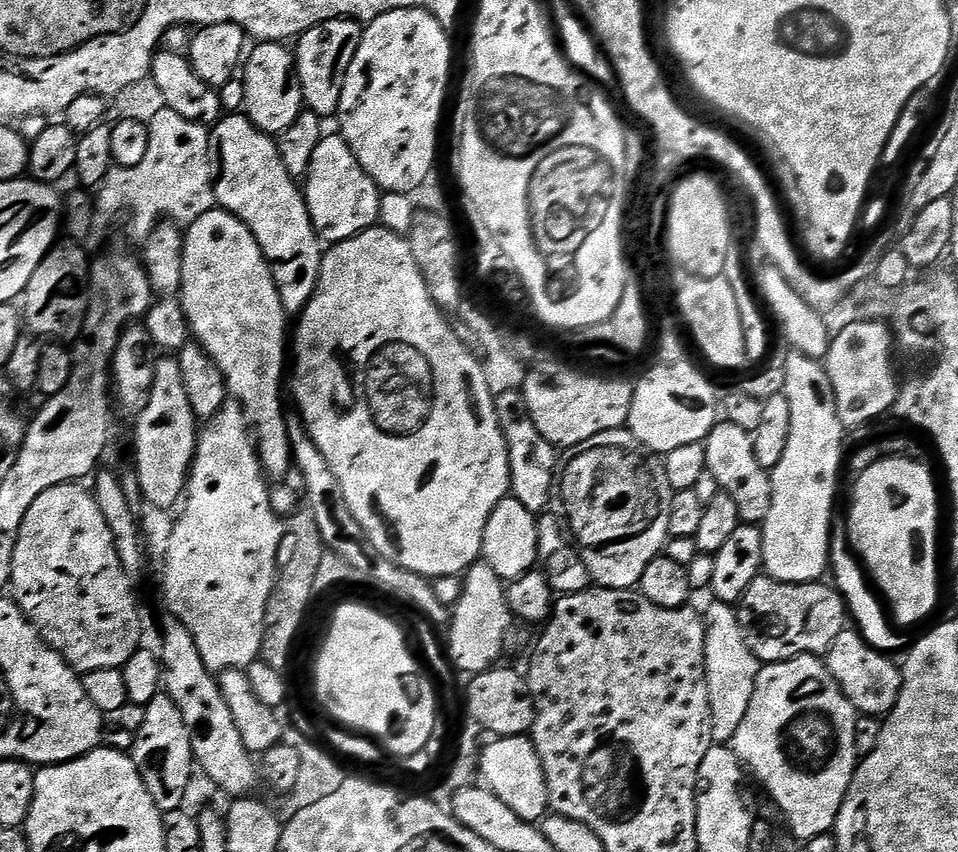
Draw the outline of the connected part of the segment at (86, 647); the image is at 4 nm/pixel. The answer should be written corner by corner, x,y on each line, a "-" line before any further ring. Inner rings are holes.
80,482
59,484
34,498
18,529
10,581
11,599
27,614
41,638
80,674
123,669
142,644
140,608
136,605
133,581
124,572
114,546
114,534
110,534
110,526
106,526
106,518
102,518
102,510
98,510
95,495
84,486

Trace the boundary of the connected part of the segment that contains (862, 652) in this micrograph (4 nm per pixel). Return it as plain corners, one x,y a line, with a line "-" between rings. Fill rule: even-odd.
846,630
838,634
826,653
828,669
838,682
842,694
846,694
859,715
877,718
887,717
898,702
898,694
902,690
904,674
901,665
897,661
895,664
892,659
891,655
872,647
856,630

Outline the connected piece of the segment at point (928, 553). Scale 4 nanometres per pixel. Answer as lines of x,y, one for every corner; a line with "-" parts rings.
885,458
870,466
870,470
859,473
855,479
852,509
846,515
851,545
868,557
880,580
879,591
888,595
892,603
891,615
904,624
916,624
935,610
936,599
940,596
940,572
936,569
936,527
940,524
940,504
936,501
932,472
916,458

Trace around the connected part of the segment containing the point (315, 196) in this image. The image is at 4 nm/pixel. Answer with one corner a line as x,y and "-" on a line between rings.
339,134
325,135
318,142
318,148
306,168
308,181
303,181
304,201
310,210
310,222
314,222
316,235
325,245
331,246
354,238
367,228
377,227
380,219
381,189
362,170
358,158
354,158
354,150

